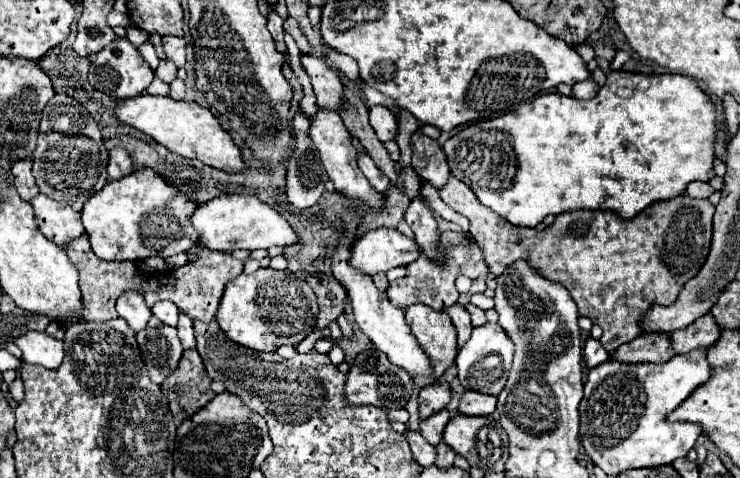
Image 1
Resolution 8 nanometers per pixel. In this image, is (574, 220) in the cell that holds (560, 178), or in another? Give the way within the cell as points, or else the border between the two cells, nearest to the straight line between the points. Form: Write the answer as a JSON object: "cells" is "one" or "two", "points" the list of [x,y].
{"cells":"two","points":[[557,216],[561,213],[576,210],[609,210],[614,211],[623,219],[629,220],[652,205]]}

